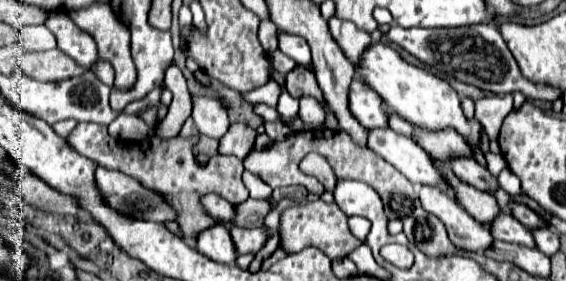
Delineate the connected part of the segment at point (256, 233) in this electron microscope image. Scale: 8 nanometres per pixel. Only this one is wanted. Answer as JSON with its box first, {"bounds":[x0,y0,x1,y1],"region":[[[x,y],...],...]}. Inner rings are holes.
{"bounds":[231,227,269,253],"region":[[[231,227],[231,235],[233,235],[233,243],[237,253],[257,253],[265,241],[269,239],[267,235],[267,227],[251,227],[251,229],[243,229],[243,227]]]}

